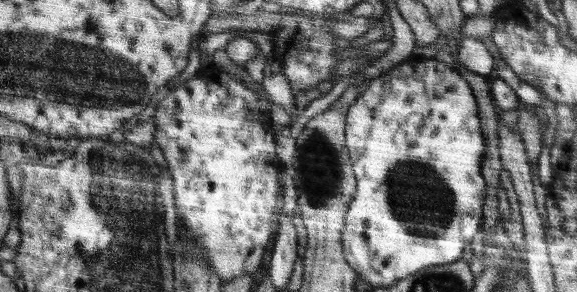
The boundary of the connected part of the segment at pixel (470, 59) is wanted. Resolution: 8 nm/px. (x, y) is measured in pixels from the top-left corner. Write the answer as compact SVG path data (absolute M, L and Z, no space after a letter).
M463 36L454 56L473 73L491 78L495 75L495 60L482 41Z

